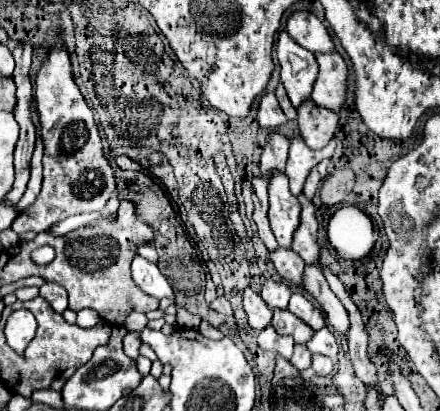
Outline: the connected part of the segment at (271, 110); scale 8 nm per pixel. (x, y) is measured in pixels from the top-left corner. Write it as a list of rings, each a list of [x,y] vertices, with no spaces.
[[[265,93],[259,101],[259,111],[257,111],[257,121],[261,127],[267,127],[267,129],[277,129],[279,125],[283,125],[287,121],[285,113],[281,111],[279,103],[277,103],[277,97],[275,93]]]

